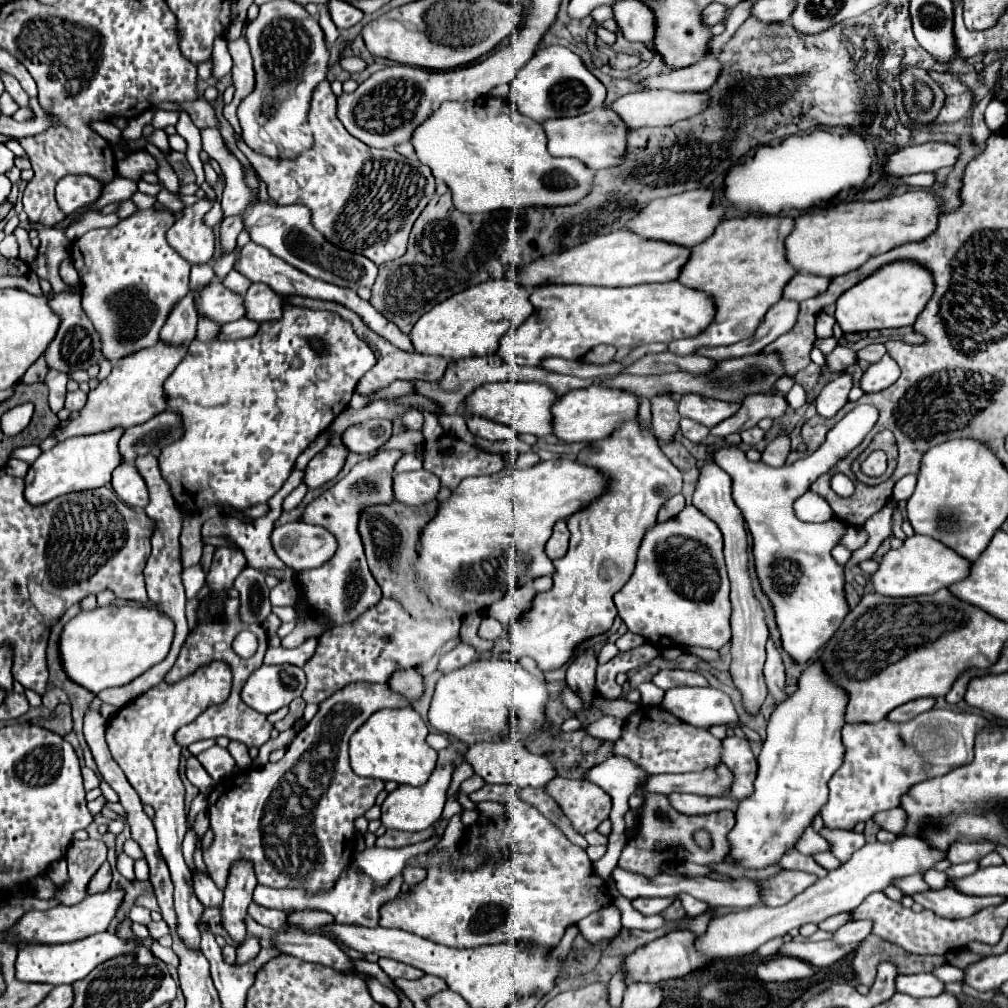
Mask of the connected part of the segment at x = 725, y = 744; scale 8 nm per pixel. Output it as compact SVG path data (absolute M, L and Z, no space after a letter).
M728 737L722 739L722 763L734 771L732 797L746 799L754 791L754 779L758 773L758 761L750 749L748 739Z

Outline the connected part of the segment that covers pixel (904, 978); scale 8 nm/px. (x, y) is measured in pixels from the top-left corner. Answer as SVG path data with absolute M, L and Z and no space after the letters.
M932 973L920 975L900 975L896 979L896 989L912 997L936 997L944 993L944 983Z

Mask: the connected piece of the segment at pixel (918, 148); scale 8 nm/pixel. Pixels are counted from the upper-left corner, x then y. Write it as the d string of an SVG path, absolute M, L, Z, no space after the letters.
M928 141L896 151L888 157L884 171L896 177L912 173L930 173L942 167L952 167L960 157L960 149L946 141Z

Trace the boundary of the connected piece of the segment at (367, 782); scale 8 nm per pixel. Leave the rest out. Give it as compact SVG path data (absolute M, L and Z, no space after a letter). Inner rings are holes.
M352 683L352 687L344 687L342 691L336 691L336 695L332 695L332 699L326 699L322 705L320 705L320 711L316 713L316 717L306 723L306 727L302 727L302 731L296 735L296 739L292 741L292 745L286 749L286 755L282 757L282 761L278 763L268 763L264 765L262 769L250 769L248 773L246 771L240 771L232 777L228 777L226 783L216 783L216 787L212 789L212 793L208 795L208 817L210 817L210 827L214 829L214 843L210 849L204 849L204 863L208 867L208 873L210 877L214 879L214 883L224 891L226 889L226 871L230 871L230 867L236 863L236 861L250 861L254 865L254 873L256 873L256 879L260 885L268 885L268 887L274 887L274 889L304 889L308 891L310 895L316 895L318 891L328 891L330 887L336 885L340 873L344 869L348 869L348 865L352 863L352 855L354 855L354 819L362 817L376 801L378 793L384 789L384 783L380 779L366 779L366 777L358 777L354 775L354 771L350 769L350 761L348 761L348 739L352 737L352 733L356 733L372 713L380 711L380 709L398 709L398 707L408 707L408 699L396 691L392 691L388 687L388 683ZM268 797L300 797L296 799L292 805L290 805L290 811L288 815L280 817L276 823L264 823L264 803L268 801Z

